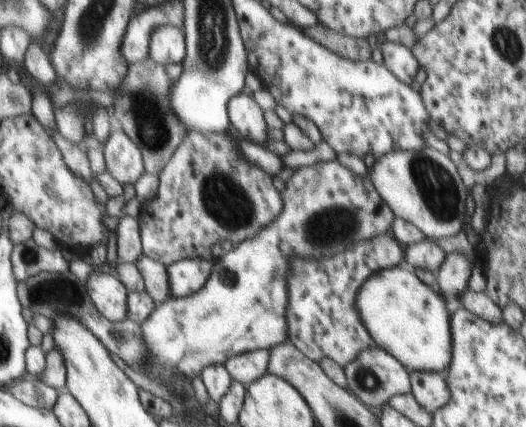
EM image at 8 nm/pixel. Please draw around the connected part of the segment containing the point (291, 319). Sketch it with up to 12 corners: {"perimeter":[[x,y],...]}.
{"perimeter":[[393,234],[294,257],[288,341],[341,368],[375,342],[354,307],[404,265]]}

